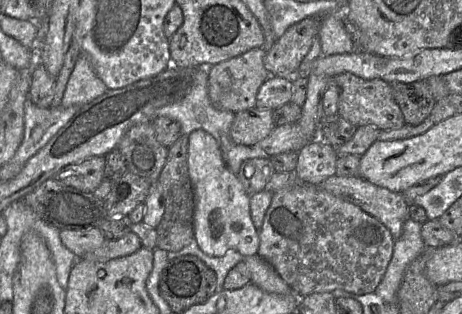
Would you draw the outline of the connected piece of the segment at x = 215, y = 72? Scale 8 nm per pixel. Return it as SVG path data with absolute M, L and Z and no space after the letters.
M254 48L207 69L208 94L214 108L238 113L256 107L258 90L270 76L264 66L266 52L264 48Z

